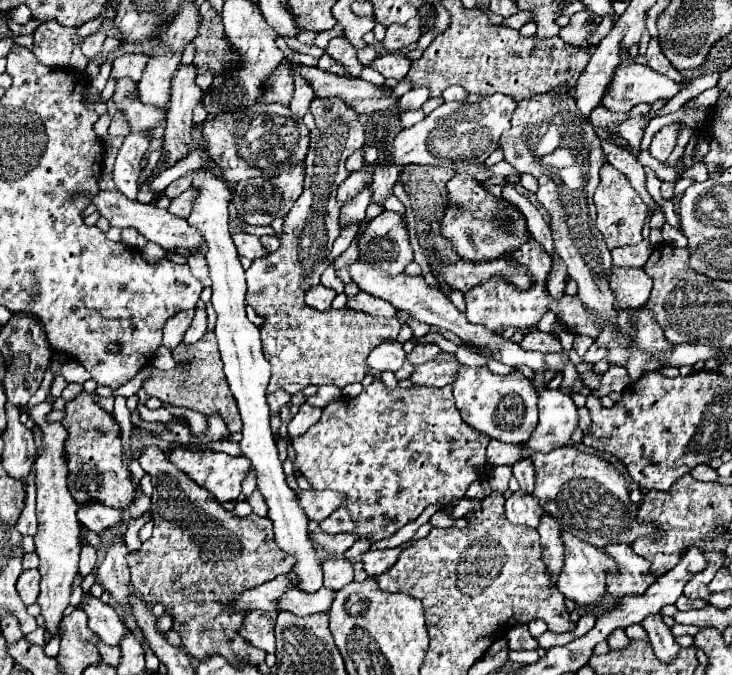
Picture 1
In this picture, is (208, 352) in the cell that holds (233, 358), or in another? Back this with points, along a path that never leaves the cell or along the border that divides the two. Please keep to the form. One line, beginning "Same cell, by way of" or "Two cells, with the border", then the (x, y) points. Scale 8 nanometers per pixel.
Two cells, with the border (214, 332), (219, 346), (220, 358), (222, 358), (224, 363), (224, 378), (226, 378), (226, 382), (228, 382), (230, 387), (232, 398), (235, 398)

